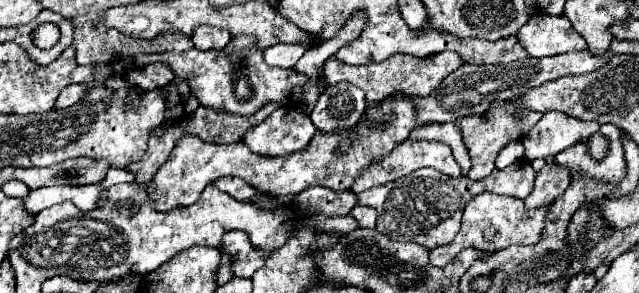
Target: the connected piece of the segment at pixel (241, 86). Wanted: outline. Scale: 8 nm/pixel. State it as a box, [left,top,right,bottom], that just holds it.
[114,36,306,116]

